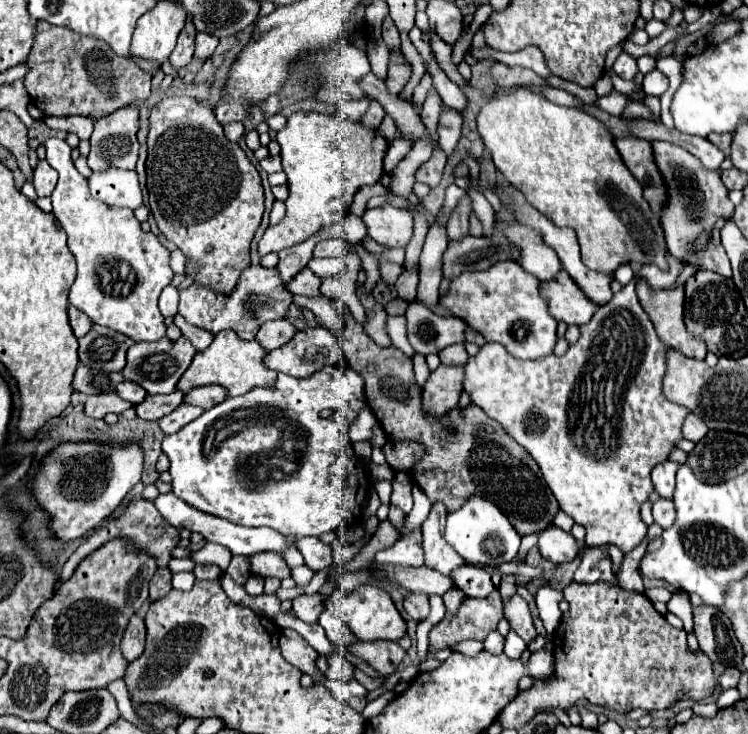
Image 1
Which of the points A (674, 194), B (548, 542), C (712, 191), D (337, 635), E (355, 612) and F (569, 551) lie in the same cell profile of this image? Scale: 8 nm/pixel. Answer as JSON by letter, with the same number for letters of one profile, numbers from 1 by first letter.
{"A":1,"B":2,"C":1,"D":3,"E":4,"F":2}

